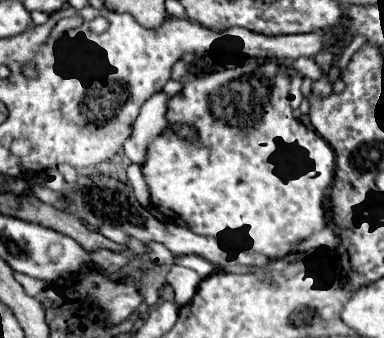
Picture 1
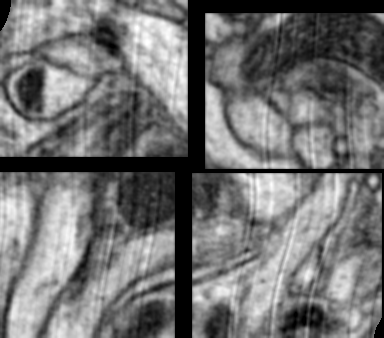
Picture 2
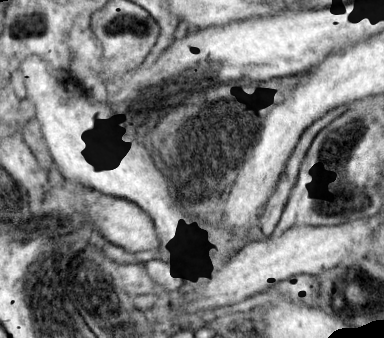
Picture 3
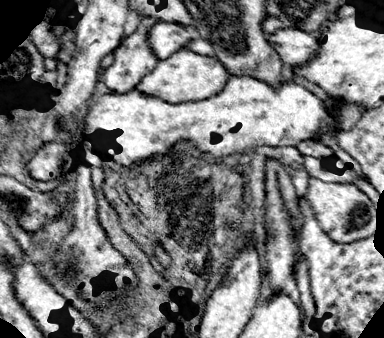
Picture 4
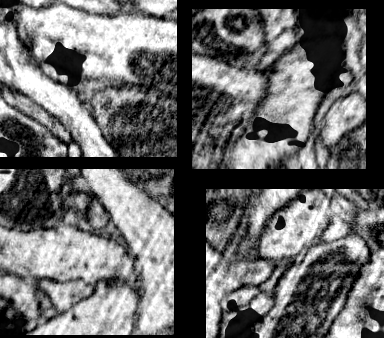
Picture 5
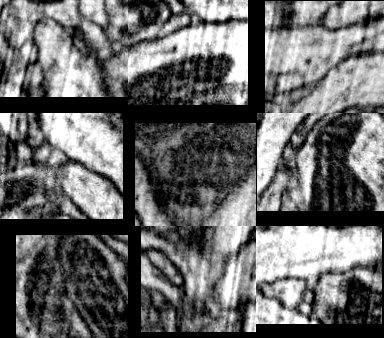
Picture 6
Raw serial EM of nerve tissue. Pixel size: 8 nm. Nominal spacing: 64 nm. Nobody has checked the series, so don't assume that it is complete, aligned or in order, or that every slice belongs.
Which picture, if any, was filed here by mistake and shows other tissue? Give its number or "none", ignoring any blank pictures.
1

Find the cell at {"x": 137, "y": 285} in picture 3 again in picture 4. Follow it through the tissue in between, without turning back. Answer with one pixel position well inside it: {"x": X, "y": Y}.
{"x": 164, "y": 39}

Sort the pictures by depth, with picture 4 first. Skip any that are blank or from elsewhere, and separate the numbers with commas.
4, 2, 3, 6, 5

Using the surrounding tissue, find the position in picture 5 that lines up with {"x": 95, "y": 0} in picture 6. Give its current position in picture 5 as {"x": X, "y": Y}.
{"x": 272, "y": 23}

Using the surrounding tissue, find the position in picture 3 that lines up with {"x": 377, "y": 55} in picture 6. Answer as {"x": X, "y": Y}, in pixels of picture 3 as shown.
{"x": 368, "y": 33}

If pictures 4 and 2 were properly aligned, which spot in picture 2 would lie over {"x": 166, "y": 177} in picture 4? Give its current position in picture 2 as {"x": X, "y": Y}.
{"x": 207, "y": 197}

